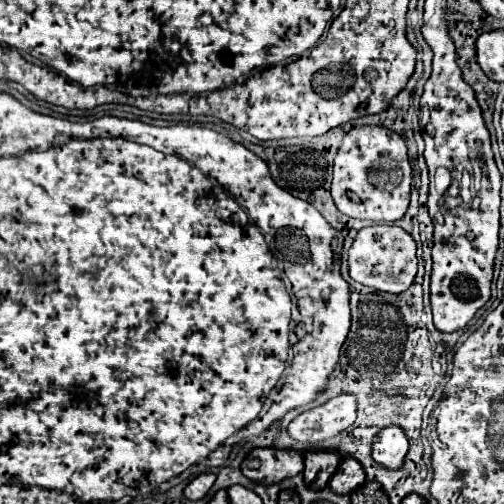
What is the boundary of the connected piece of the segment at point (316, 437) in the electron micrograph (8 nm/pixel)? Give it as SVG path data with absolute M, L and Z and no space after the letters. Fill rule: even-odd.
M350 393L338 395L320 407L300 413L290 425L288 433L302 443L318 443L330 439L350 427L356 419L356 397Z

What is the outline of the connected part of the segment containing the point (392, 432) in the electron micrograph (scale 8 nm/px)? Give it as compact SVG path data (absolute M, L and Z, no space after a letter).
M400 425L384 427L374 439L372 457L388 469L398 469L408 453L408 437Z

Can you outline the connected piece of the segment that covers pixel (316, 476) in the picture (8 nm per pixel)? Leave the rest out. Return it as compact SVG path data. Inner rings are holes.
M306 451L304 453L304 481L312 489L324 489L336 473L340 457L332 451Z

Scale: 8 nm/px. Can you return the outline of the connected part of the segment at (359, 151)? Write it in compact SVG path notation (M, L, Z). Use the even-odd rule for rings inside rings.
M354 127L344 135L344 141L334 159L334 179L332 179L332 197L338 207L348 217L368 219L374 223L394 223L404 217L410 203L410 183L412 167L408 161L408 149L400 135L384 127ZM374 167L390 173L390 179L384 185L370 181Z

